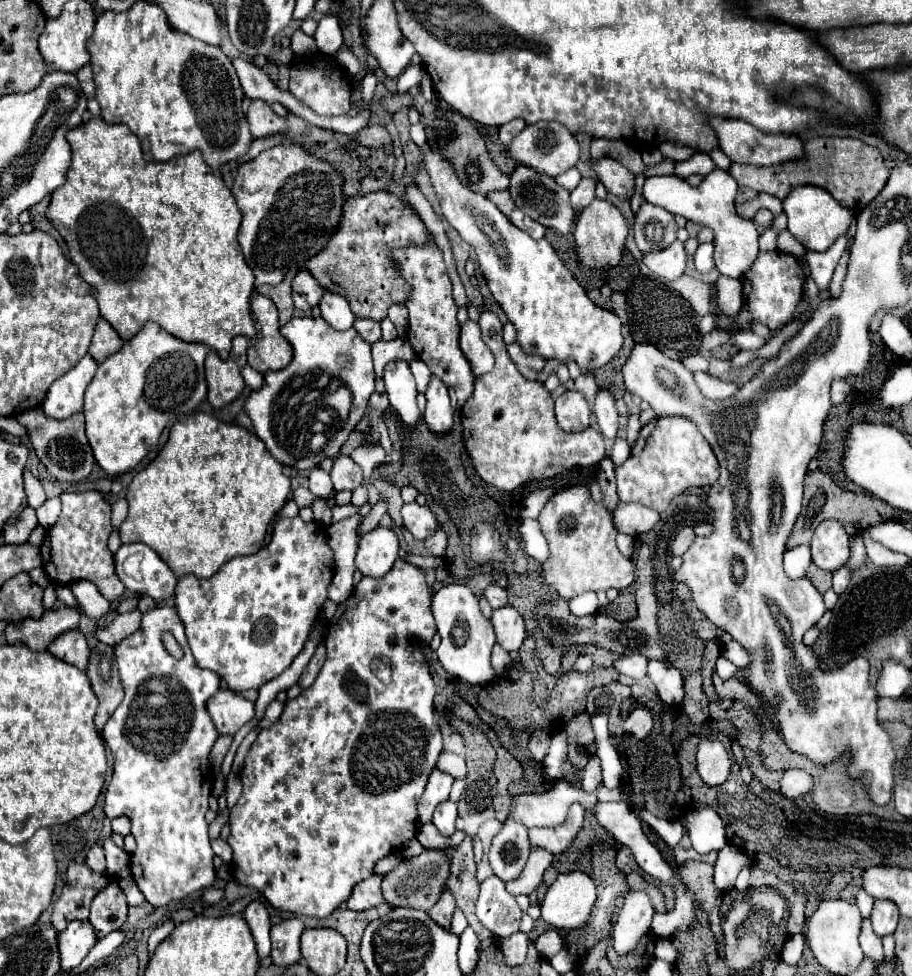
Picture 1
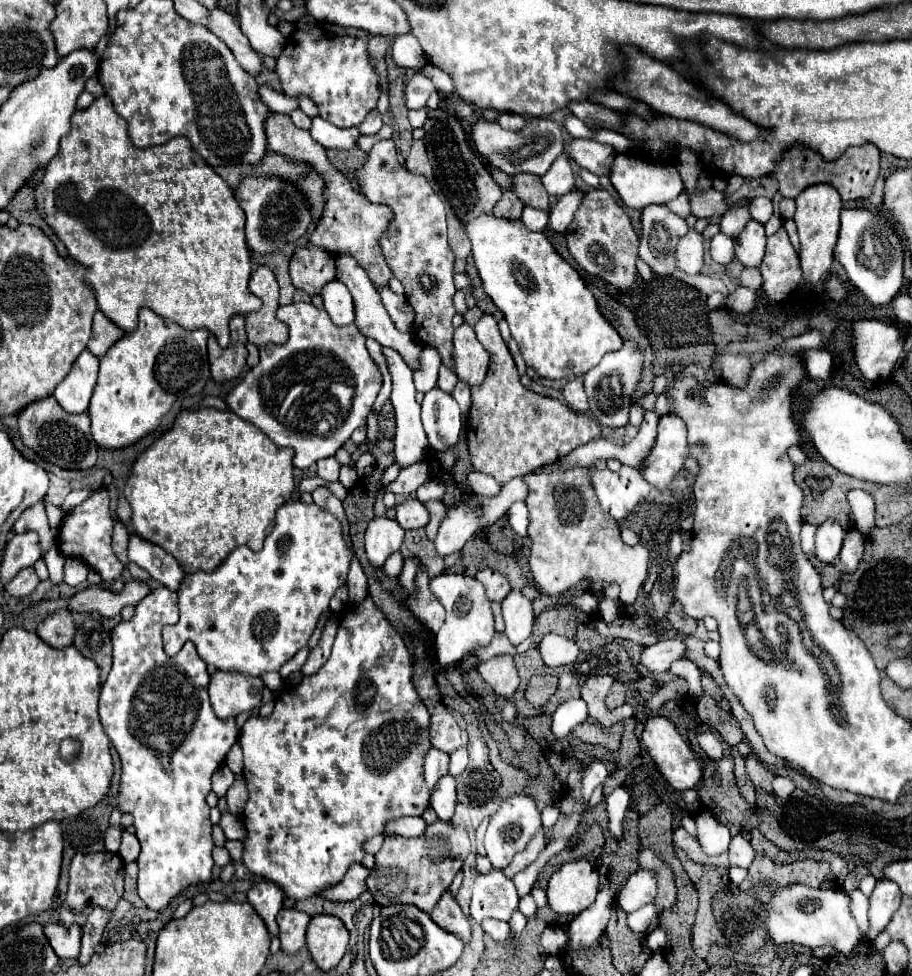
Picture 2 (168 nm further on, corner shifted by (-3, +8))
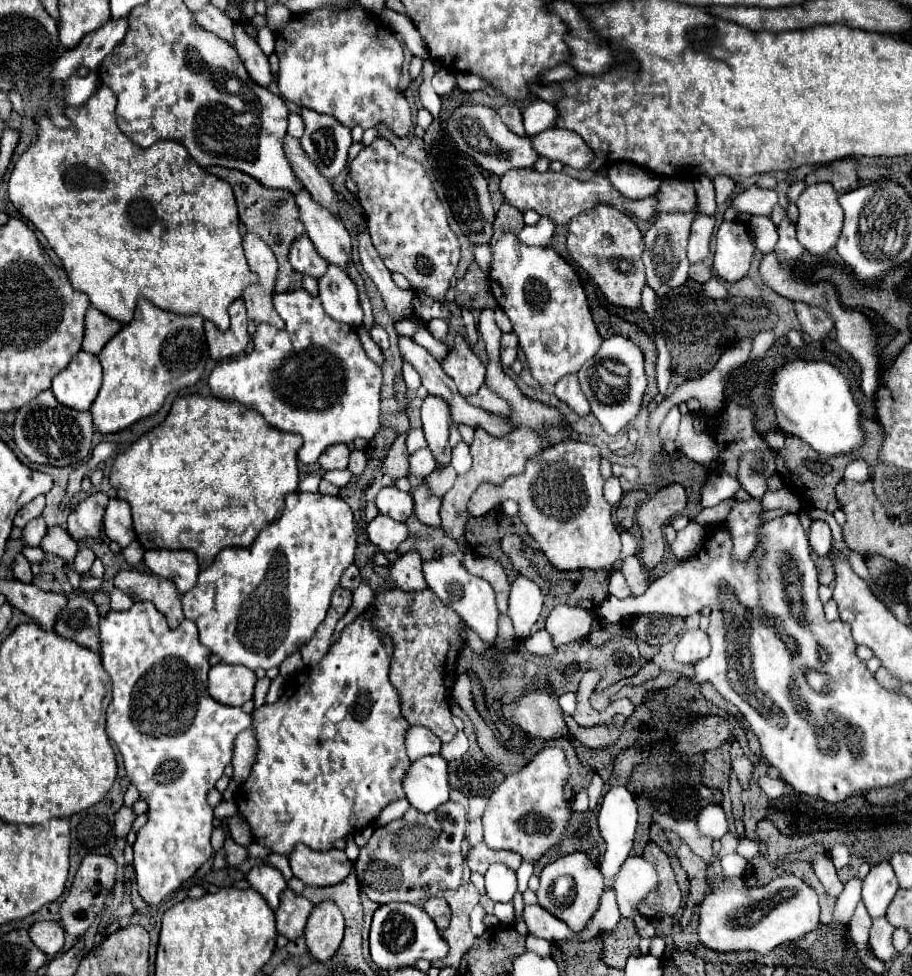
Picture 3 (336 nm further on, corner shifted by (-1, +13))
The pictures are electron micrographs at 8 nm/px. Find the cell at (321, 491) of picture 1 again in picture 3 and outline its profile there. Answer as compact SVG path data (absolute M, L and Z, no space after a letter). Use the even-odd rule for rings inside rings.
M333 445L319 457L319 465L321 465L323 471L345 469L347 467L347 457L349 457L349 447L347 445Z

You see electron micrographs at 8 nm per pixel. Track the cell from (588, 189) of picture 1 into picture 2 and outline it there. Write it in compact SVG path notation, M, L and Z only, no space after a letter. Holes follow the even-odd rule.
M569 192L557 200L557 204L549 212L549 222L547 228L553 232L565 232L573 220L573 214L577 206L581 204L581 194L579 192Z

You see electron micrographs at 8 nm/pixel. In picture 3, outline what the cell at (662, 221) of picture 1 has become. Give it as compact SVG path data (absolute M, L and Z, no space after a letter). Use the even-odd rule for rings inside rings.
M659 213L651 219L651 227L647 229L643 241L643 263L647 271L647 283L653 287L657 295L667 295L671 289L683 285L687 281L689 261L685 255L687 237L689 237L689 225L693 221L695 213Z

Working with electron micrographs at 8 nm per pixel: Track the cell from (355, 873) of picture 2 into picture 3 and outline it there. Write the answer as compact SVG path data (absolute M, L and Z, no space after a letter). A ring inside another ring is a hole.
M297 845L289 857L291 871L307 887L327 887L341 883L353 869L345 851L331 849L327 853L311 851L305 845Z

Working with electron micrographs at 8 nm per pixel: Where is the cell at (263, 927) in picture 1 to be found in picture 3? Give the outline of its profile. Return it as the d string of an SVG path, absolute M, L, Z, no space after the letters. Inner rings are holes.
M257 865L247 873L249 885L267 901L267 905L275 911L279 907L279 895L285 891L287 883L283 875L271 865Z

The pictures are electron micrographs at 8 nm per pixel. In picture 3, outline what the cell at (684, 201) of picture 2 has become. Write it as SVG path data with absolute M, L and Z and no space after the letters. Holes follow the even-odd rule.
M513 169L513 171L507 171L501 177L499 189L501 189L501 193L503 193L503 197L509 205L517 207L519 211L535 209L539 215L551 215L557 225L567 225L571 217L579 215L581 211L591 209L595 203L609 203L615 209L619 209L623 213L629 211L629 213L633 213L633 215L637 215L639 219L645 219L645 221L651 219L655 215L655 209L657 209L657 197L647 197L647 199L641 199L641 201L629 201L611 187L611 183L607 181L607 177L601 171L597 171L597 175L591 181L583 183L579 179L565 175L565 173L553 173L553 171L539 173L535 169Z

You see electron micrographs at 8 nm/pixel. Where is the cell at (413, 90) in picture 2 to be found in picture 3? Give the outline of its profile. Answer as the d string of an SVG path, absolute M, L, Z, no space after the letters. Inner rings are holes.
M439 69L435 75L433 75L433 89L437 95L447 95L455 89L455 71L451 73L449 69Z

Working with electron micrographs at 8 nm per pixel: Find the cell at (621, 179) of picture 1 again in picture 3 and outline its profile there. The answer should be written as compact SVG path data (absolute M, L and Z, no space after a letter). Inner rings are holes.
M559 127L535 135L533 147L535 151L539 151L539 155L549 157L551 161L561 161L563 165L569 165L573 169L589 169L595 161L595 151L591 151L579 135Z

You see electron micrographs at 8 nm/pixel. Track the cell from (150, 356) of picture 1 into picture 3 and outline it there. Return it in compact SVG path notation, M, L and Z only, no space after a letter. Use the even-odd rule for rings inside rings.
M141 299L135 317L99 353L103 365L103 387L91 405L93 425L99 433L115 433L139 419L155 415L169 393L199 381L209 359L203 317L181 317Z

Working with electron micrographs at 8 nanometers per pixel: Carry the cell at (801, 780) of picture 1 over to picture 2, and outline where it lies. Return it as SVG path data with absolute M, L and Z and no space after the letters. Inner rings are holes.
M777 776L775 780L773 780L773 794L777 796L777 798L789 798L789 794L795 790L795 782L793 780L789 780L789 778L781 778L781 776Z

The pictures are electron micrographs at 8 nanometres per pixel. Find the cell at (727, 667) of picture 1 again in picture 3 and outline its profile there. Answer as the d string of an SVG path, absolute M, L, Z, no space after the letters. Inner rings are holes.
M701 629L685 633L673 651L673 659L677 663L691 663L691 665L707 655L709 655L709 638Z

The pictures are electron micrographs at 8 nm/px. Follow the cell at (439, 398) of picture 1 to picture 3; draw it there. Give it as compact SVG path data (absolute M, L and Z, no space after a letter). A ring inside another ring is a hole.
M427 395L421 407L421 419L423 419L423 431L425 439L429 443L429 449L433 451L437 463L441 467L449 465L451 459L451 447L449 447L449 431L453 425L451 411L443 399Z

